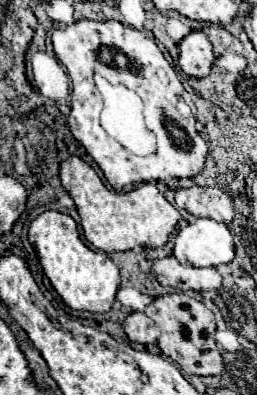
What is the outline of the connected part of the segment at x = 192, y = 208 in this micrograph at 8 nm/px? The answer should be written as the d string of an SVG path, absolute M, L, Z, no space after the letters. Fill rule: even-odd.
M181 188L175 192L175 204L197 218L211 218L223 224L229 224L235 216L233 202L219 188Z

